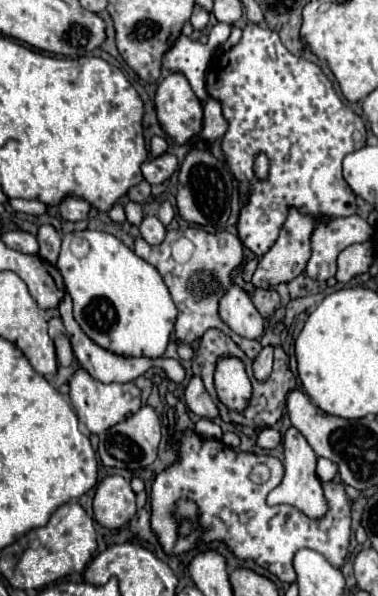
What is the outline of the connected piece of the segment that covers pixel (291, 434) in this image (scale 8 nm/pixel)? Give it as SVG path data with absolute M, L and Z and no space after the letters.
M290 426L286 430L286 434L282 438L282 444L284 444L284 468L286 468L286 474L284 474L282 484L268 494L268 504L270 506L290 504L290 506L296 506L298 510L302 510L310 518L322 518L326 514L328 506L326 506L326 500L324 500L324 494L322 494L320 480L316 476L316 454L314 454L314 450L310 448L306 438L294 426Z

